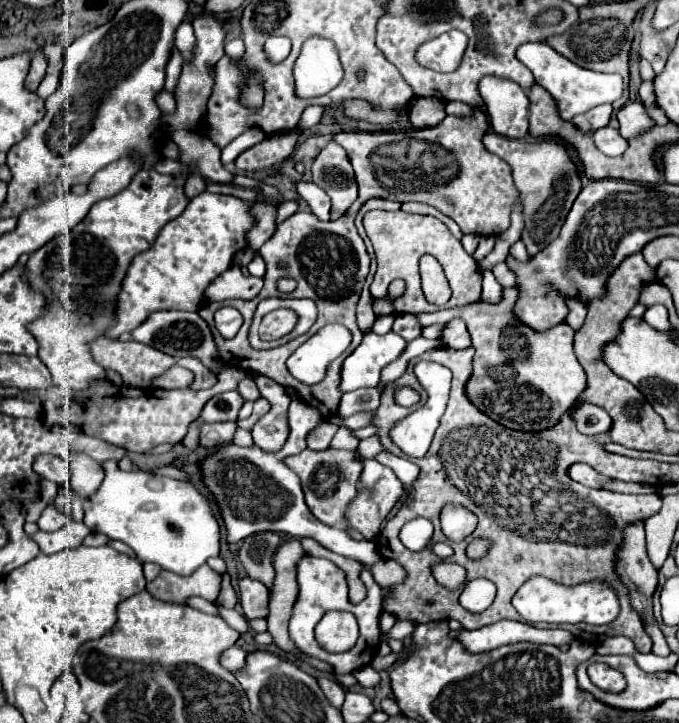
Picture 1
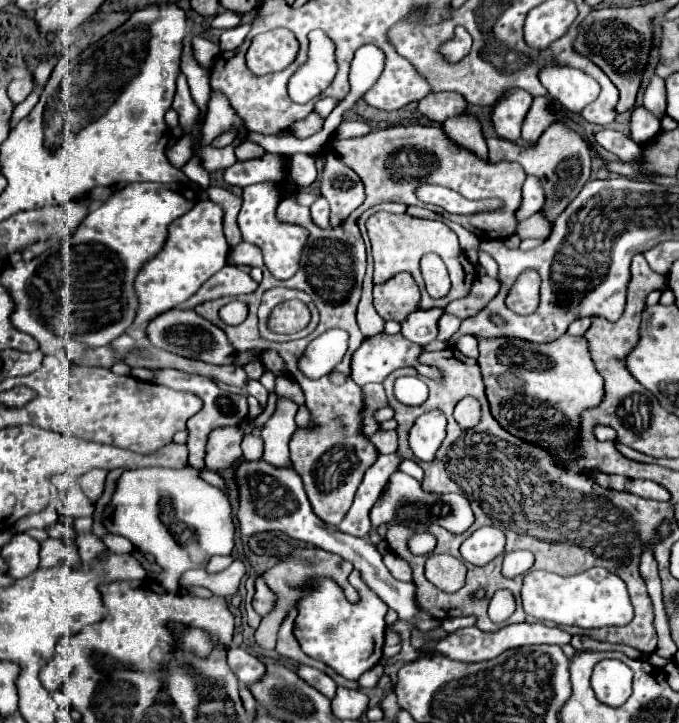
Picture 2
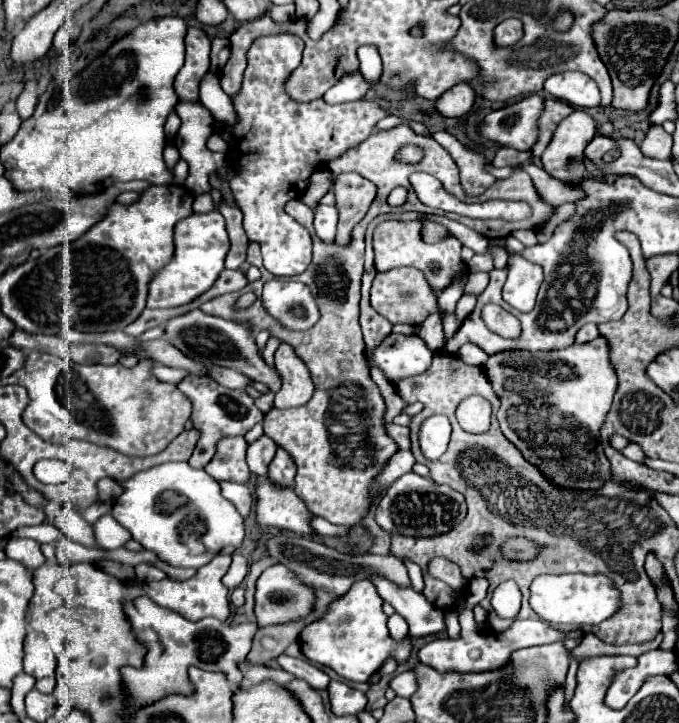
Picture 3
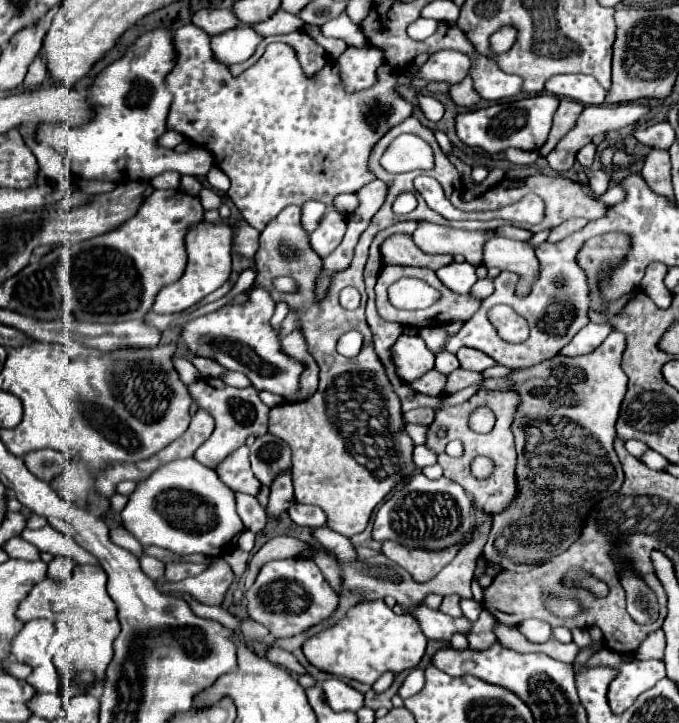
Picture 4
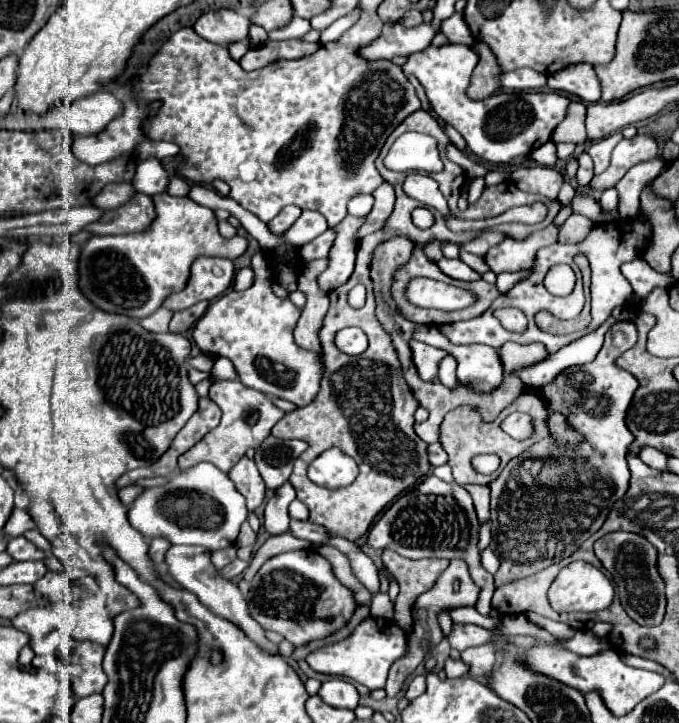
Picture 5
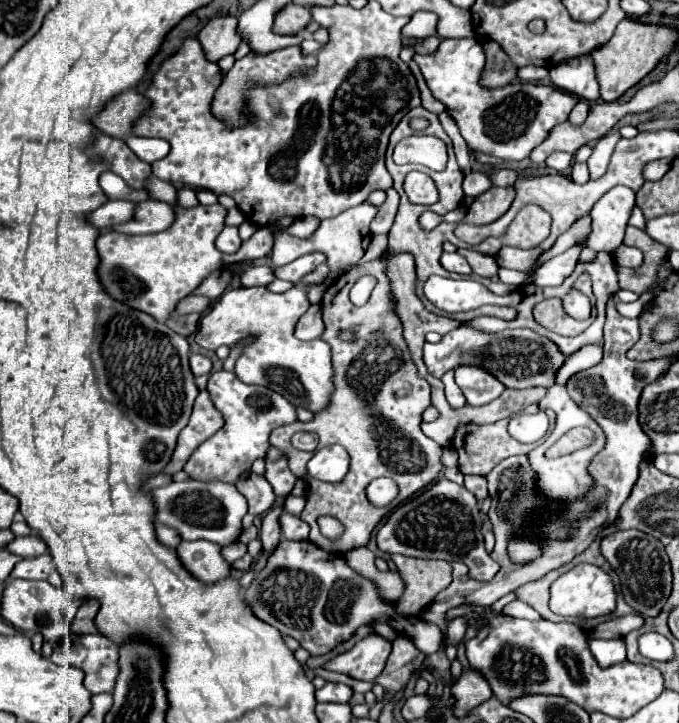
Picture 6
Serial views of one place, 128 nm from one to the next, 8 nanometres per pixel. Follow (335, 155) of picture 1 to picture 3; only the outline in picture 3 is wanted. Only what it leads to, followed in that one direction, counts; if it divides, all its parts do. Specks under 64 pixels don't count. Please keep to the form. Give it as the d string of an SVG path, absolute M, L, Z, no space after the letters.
M350 172L336 176L336 188L332 192L336 196L336 210L340 214L336 244L346 246L350 242L352 228L364 218L372 200L376 198L376 186L360 174Z

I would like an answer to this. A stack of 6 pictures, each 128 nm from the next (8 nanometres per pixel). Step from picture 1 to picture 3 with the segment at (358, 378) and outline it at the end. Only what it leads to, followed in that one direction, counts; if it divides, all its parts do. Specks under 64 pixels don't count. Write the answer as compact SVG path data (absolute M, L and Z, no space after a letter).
M392 334L374 352L374 362L384 370L386 378L394 384L408 376L422 374L430 368L434 352L422 338Z

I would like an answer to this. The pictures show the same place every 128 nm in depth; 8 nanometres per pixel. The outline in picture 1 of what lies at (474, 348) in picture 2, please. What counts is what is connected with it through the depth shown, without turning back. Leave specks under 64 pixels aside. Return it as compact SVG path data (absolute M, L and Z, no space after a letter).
M452 320L452 322L448 322L448 326L446 326L440 342L442 342L444 346L450 346L450 348L456 348L456 350L464 350L464 348L472 346L470 334L468 334L466 324L464 324L462 320Z

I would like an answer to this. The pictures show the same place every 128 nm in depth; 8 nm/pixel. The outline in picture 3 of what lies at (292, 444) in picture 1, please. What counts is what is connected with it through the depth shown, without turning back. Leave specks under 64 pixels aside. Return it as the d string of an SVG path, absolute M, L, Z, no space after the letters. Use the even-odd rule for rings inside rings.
M258 478L256 518L264 526L292 530L296 534L312 534L310 512L292 488L272 488L268 478ZM382 576L372 578L376 588L380 590L380 596L384 602L390 602L398 614L404 616L404 620L410 626L410 636L430 636L446 630L444 614L440 608L430 604L422 594L418 594L414 588L400 588Z

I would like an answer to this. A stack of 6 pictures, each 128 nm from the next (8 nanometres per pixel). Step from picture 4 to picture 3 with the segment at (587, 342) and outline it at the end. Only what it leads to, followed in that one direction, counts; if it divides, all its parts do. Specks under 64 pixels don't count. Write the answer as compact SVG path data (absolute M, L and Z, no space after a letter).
M586 324L586 326L584 326L584 328L580 328L580 332L576 334L576 342L578 342L578 344L586 344L586 342L590 342L590 340L598 338L598 336L600 336L598 328L596 328L594 324Z

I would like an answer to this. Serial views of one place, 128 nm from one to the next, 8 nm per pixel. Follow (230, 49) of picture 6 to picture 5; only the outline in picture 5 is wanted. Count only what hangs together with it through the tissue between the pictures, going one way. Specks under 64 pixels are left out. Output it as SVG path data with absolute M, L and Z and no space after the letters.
M220 10L220 12L206 12L196 20L194 30L198 36L212 44L228 46L232 42L240 42L248 38L250 18L236 10Z

